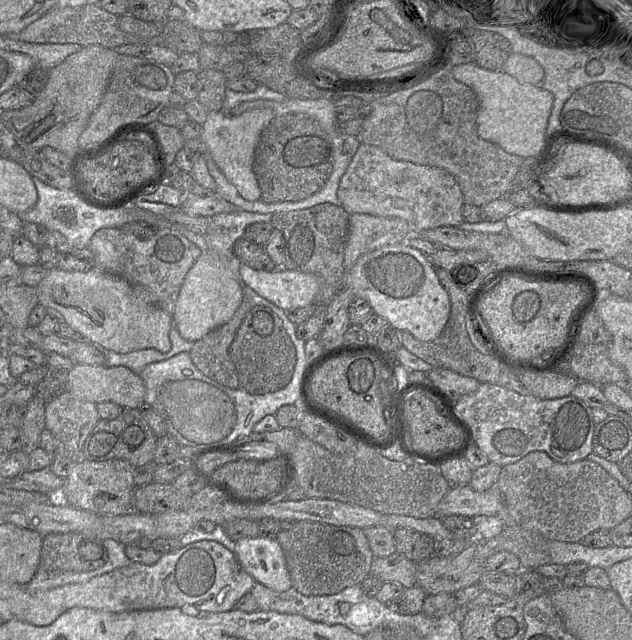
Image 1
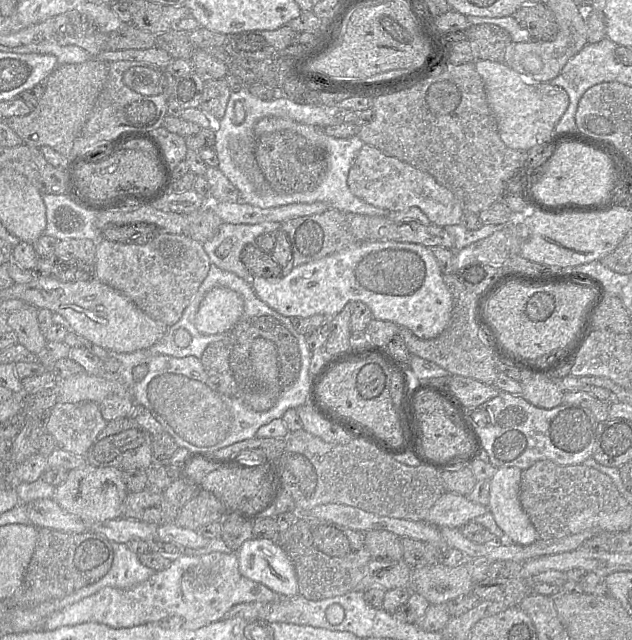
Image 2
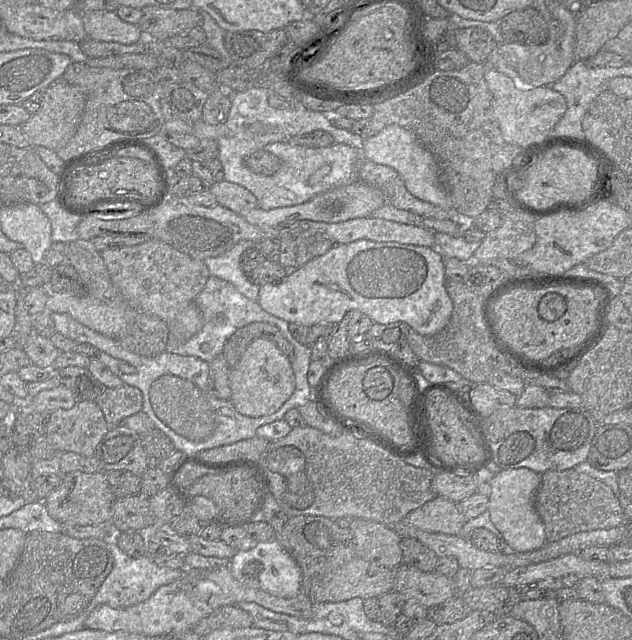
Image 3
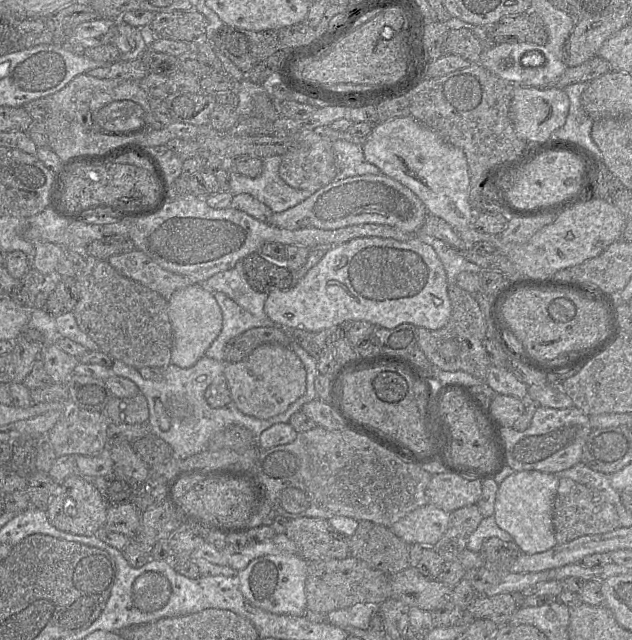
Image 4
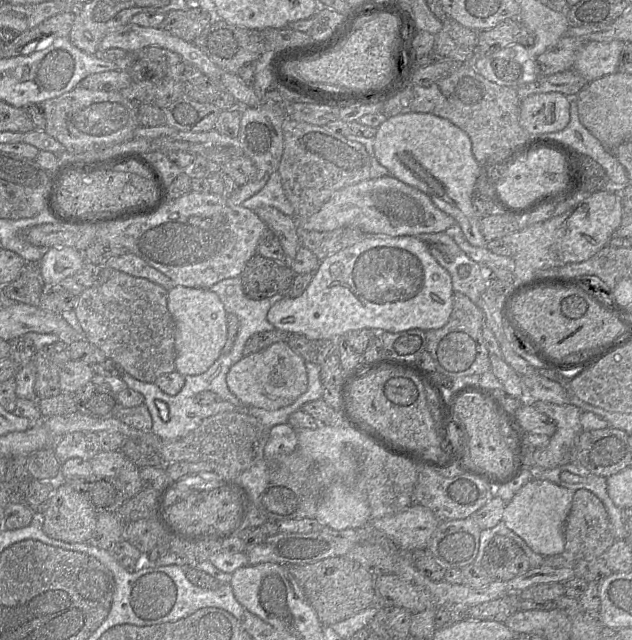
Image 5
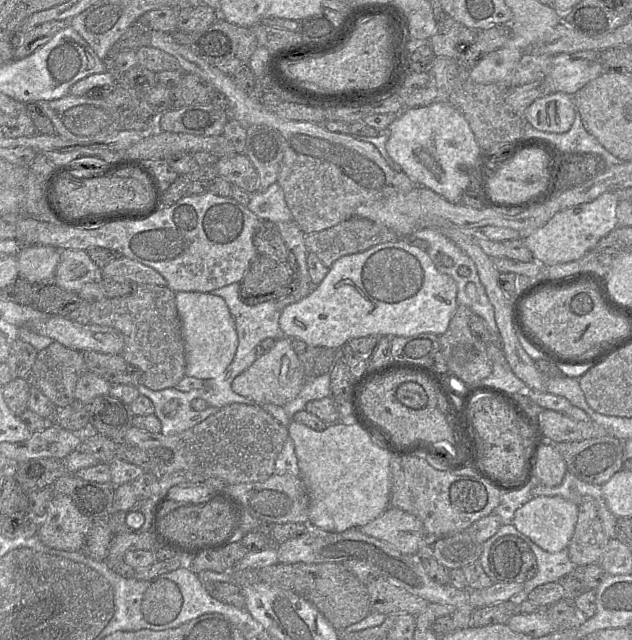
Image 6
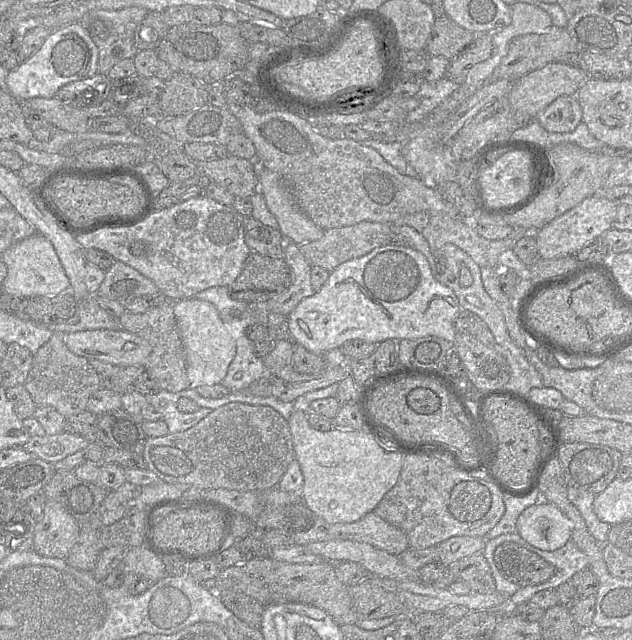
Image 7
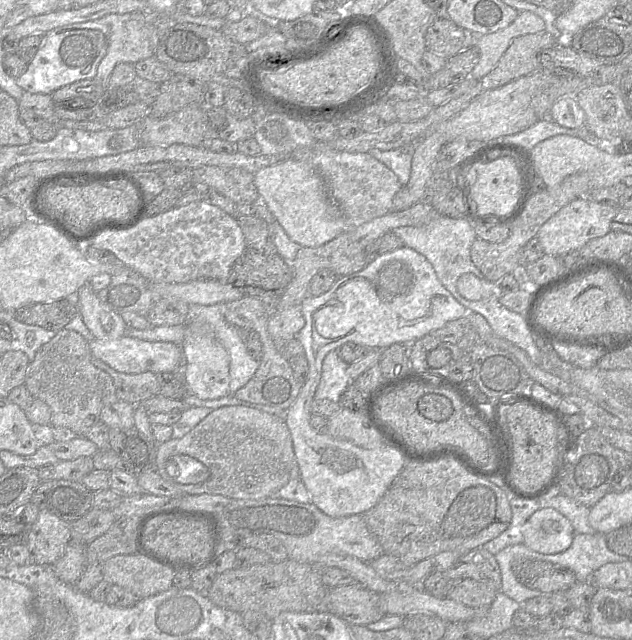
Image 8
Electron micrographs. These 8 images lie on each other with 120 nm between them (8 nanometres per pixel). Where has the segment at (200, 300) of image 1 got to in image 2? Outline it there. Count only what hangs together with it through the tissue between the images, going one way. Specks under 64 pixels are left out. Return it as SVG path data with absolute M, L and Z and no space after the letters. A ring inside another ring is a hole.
M216 287L202 300L195 317L195 327L204 335L229 334L239 322L244 300L235 291Z

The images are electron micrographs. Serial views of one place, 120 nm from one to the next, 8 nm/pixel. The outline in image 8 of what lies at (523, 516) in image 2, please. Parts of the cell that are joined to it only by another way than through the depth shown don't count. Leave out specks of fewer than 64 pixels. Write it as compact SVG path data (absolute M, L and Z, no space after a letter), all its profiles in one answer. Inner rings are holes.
M540 508L521 528L523 544L541 554L556 554L567 550L575 532L570 521L553 508Z

